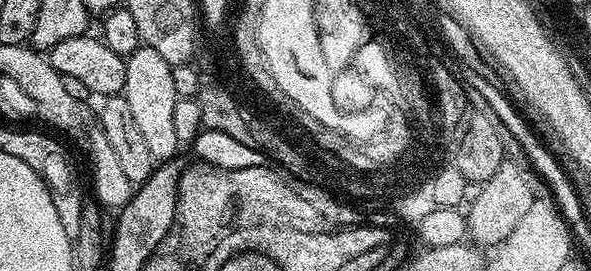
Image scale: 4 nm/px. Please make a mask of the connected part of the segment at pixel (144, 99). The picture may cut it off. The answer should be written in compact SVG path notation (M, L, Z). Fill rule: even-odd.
M142 45L125 59L125 68L127 81L123 94L143 138L151 148L154 160L168 161L174 158L179 150L175 137L175 105L178 96L172 77L172 66L155 49Z

